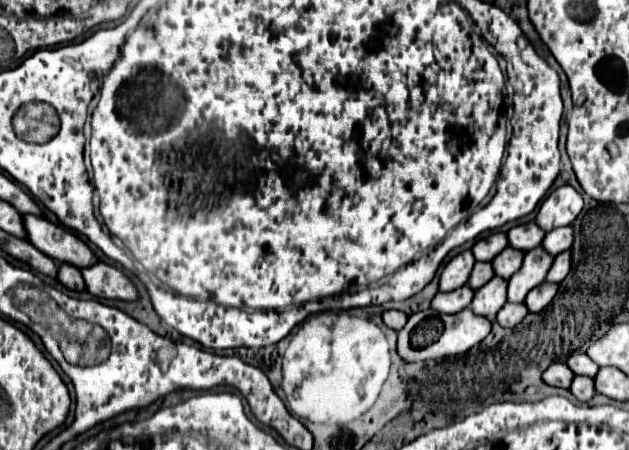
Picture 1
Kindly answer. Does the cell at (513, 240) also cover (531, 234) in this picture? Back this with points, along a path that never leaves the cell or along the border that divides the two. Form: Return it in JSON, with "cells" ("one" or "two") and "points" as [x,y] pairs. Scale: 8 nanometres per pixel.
{"cells":"one","points":[[522,240]]}

